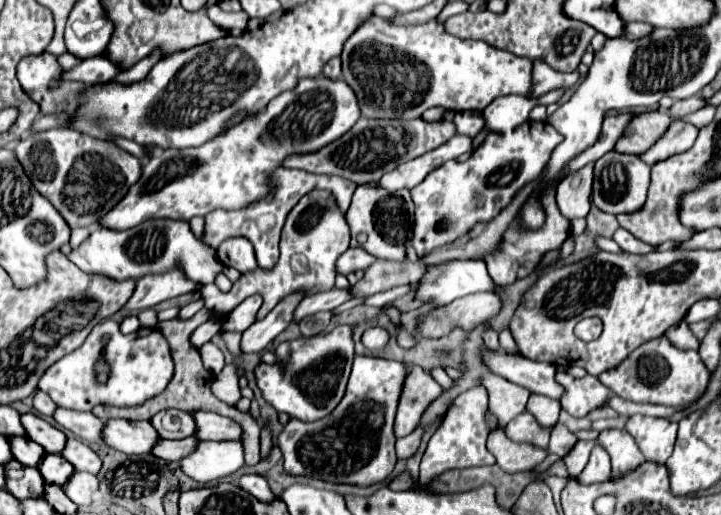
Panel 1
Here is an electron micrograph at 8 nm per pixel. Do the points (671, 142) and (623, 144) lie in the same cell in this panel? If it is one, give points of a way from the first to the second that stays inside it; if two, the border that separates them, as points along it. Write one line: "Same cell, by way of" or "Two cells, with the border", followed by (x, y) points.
Two cells, with the border (640, 155), (647, 152), (651, 146), (657, 143), (657, 140), (660, 140), (665, 135), (665, 132), (669, 131), (669, 126), (673, 120)

